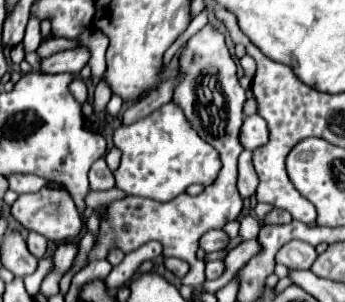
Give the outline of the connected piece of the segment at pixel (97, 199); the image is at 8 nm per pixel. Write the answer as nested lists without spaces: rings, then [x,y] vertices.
[[[111,188],[108,191],[90,191],[89,196],[86,196],[85,203],[86,206],[95,209],[99,206],[107,207],[110,203],[115,202],[115,200],[121,200],[125,198],[127,194],[123,190],[117,190],[117,188]]]

